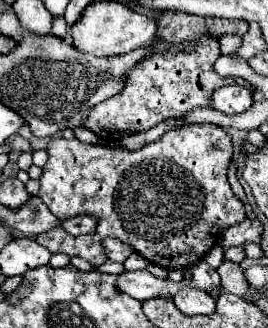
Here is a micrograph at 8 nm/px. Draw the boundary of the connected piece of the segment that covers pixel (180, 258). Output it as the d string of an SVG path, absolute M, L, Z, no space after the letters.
M205 123L175 127L161 135L155 143L149 143L139 151L111 149L101 145L87 145L77 139L67 141L63 137L55 137L49 141L47 153L49 161L45 163L43 175L39 179L39 199L57 219L69 219L81 213L99 217L99 225L93 235L73 237L63 227L55 227L47 233L41 233L35 241L47 247L51 253L65 253L69 257L75 255L99 267L107 261L103 239L113 237L127 243L143 259L163 269L181 269L197 263L215 245L217 237L225 229L246 219L244 205L233 194L227 177L233 157L233 143L229 133L219 125Z

